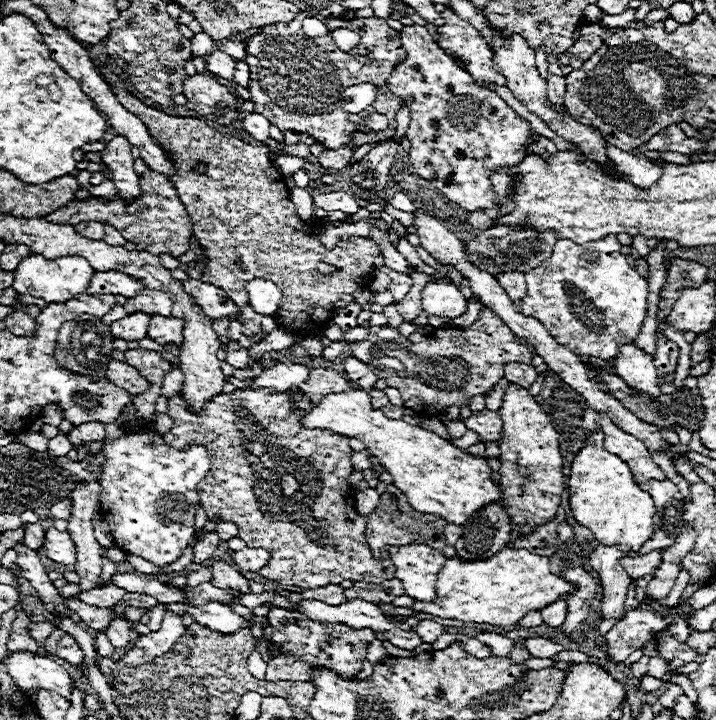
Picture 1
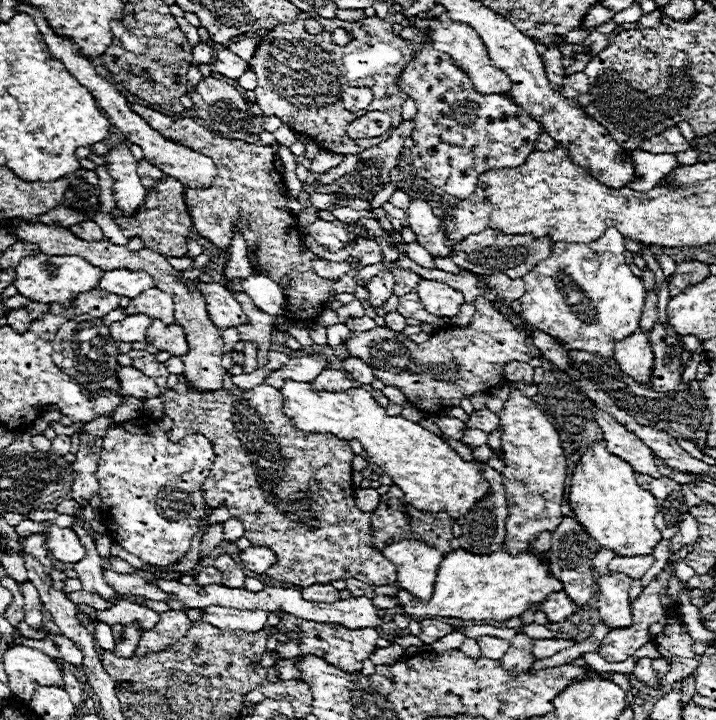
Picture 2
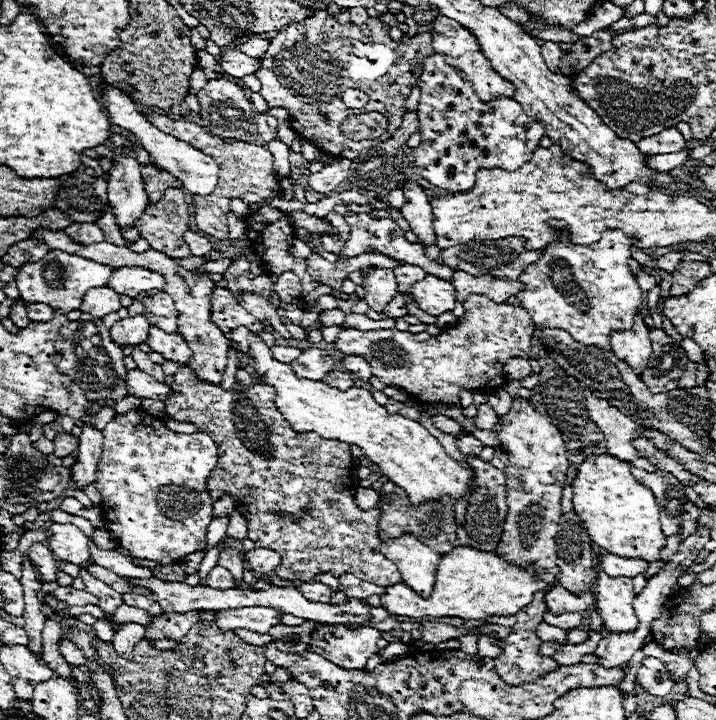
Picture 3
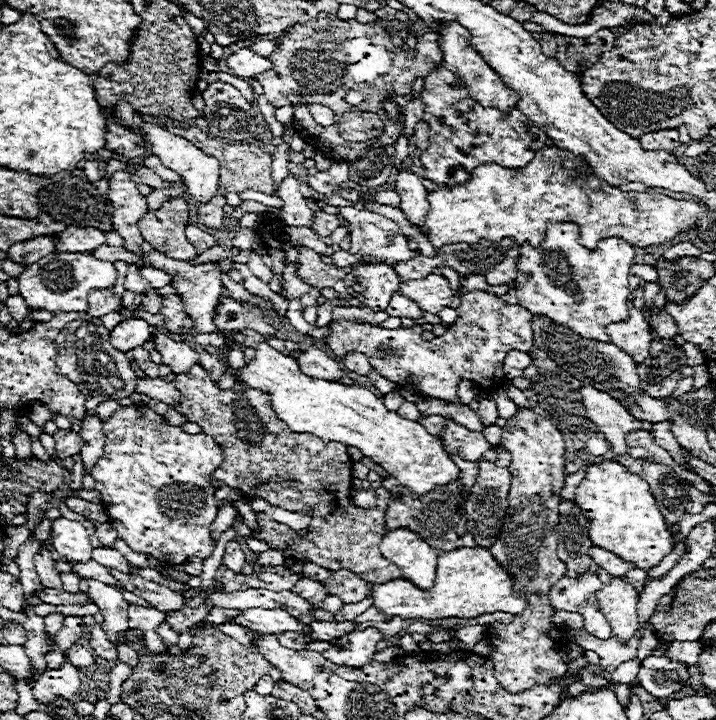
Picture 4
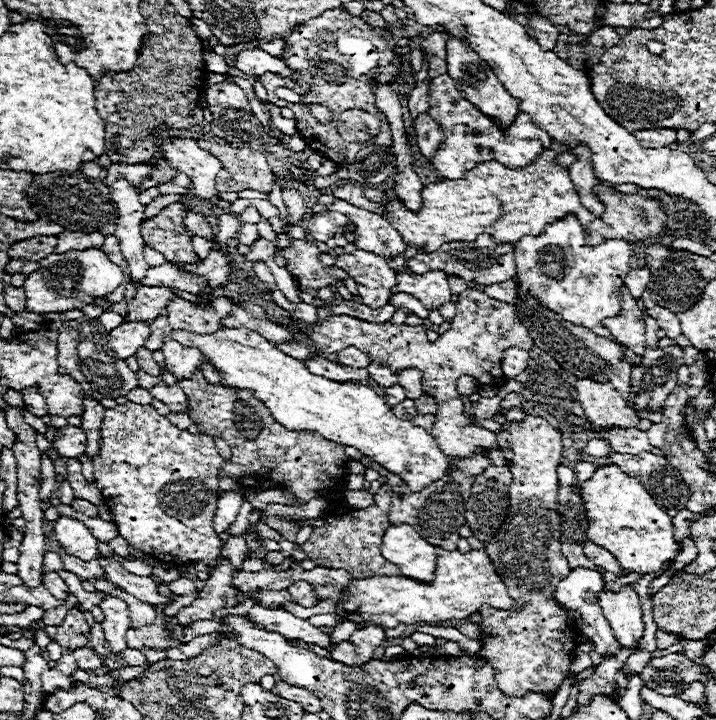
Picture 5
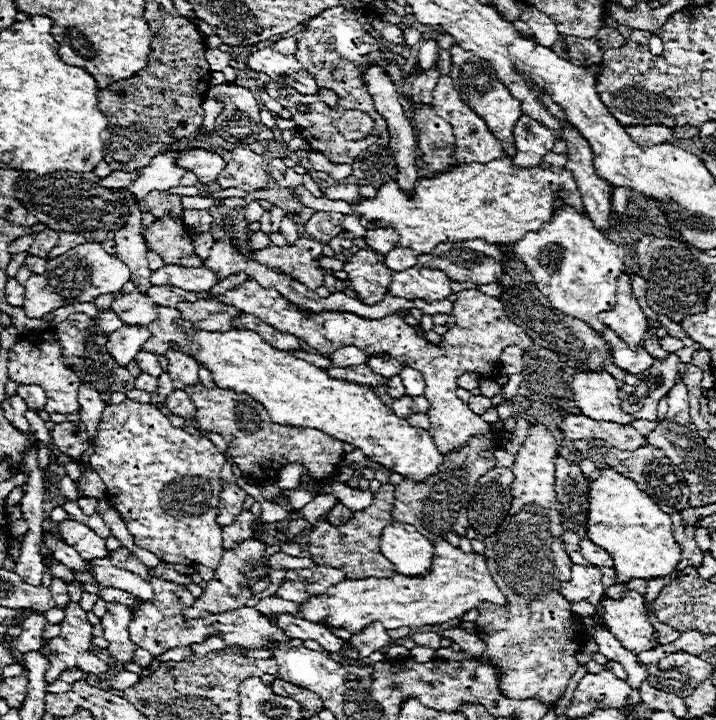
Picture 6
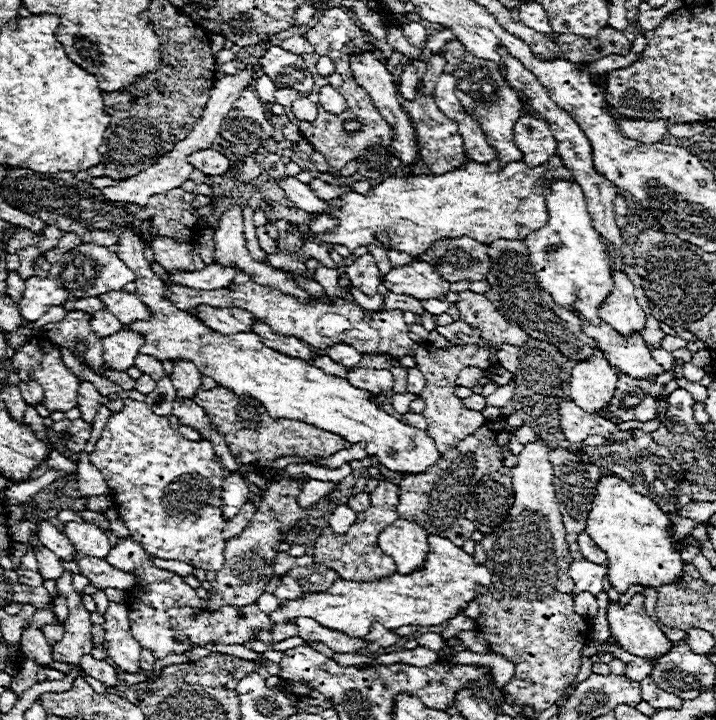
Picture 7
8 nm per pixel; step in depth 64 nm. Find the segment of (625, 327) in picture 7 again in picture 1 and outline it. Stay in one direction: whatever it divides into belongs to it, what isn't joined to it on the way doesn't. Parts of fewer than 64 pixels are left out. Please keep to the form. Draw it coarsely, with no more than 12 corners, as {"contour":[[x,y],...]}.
{"contour":[[620,348],[616,374],[638,394],[662,396],[654,360]]}

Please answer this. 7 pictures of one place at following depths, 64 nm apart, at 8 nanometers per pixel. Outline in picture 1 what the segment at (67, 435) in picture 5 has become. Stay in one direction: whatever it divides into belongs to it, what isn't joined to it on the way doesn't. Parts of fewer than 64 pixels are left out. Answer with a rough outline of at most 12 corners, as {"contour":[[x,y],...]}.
{"contour":[[64,434],[48,440],[48,454],[66,456],[72,444]]}

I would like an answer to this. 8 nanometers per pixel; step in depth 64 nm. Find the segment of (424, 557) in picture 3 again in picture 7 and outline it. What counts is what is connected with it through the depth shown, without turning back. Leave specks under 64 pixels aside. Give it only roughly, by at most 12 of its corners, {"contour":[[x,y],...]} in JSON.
{"contour":[[398,518],[380,532],[382,552],[400,574],[420,570],[430,552],[426,532]]}

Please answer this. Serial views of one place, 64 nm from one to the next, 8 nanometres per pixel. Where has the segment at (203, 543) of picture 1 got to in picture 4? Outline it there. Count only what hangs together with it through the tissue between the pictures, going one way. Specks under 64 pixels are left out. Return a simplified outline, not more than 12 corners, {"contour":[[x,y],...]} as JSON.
{"contour":[[228,502],[210,526],[214,542],[232,526],[236,508]]}

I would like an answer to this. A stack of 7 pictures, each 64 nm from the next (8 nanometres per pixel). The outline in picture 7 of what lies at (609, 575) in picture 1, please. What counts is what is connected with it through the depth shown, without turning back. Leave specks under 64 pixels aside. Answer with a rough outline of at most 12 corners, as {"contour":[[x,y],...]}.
{"contour":[[644,596],[626,606],[608,604],[614,640],[650,660],[668,654],[658,624],[644,610]]}

